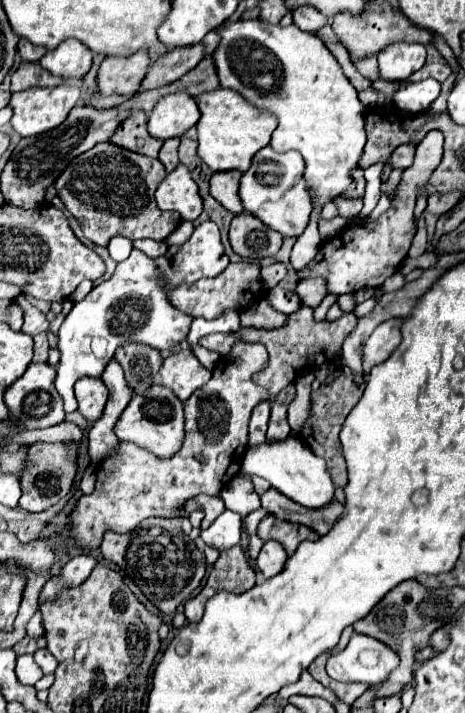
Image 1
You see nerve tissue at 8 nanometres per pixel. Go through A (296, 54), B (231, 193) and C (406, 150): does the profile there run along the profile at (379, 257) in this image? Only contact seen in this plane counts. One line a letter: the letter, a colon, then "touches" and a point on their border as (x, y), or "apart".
A: touches (312, 258)
B: apart
C: touches (413, 159)

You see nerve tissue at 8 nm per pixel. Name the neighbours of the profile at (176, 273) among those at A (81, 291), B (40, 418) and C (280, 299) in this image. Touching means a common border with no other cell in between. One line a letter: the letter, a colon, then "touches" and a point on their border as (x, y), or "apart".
A: touches (84, 296)
B: touches (57, 391)
C: apart

